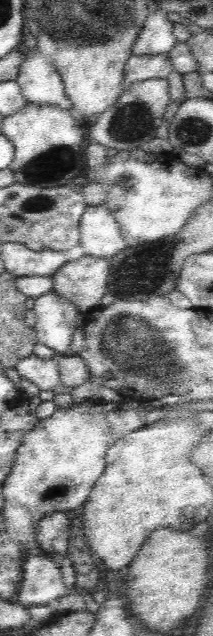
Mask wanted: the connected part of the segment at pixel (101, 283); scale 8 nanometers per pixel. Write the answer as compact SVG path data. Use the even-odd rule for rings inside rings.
M83 255L79 259L67 261L53 273L53 288L55 293L62 299L67 299L78 311L91 311L95 305L101 303L101 297L107 293L107 275L109 275L109 259L99 259Z

